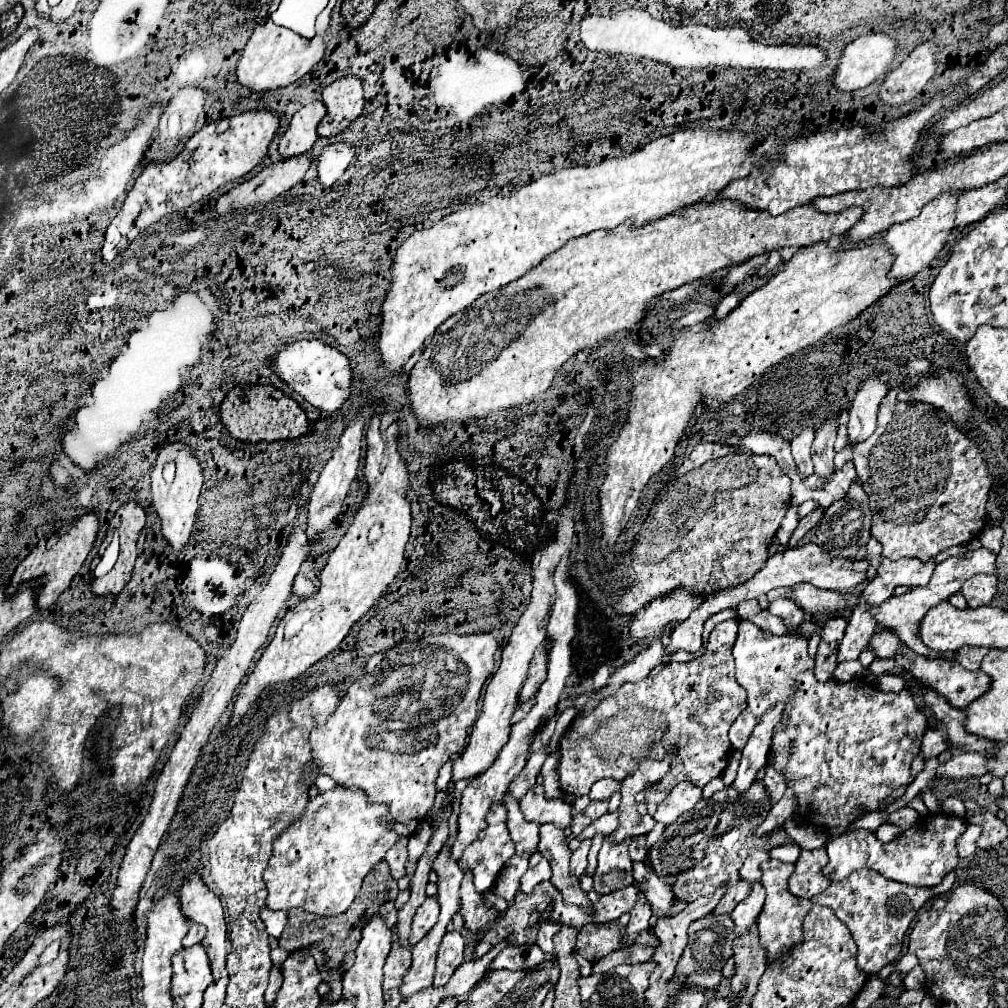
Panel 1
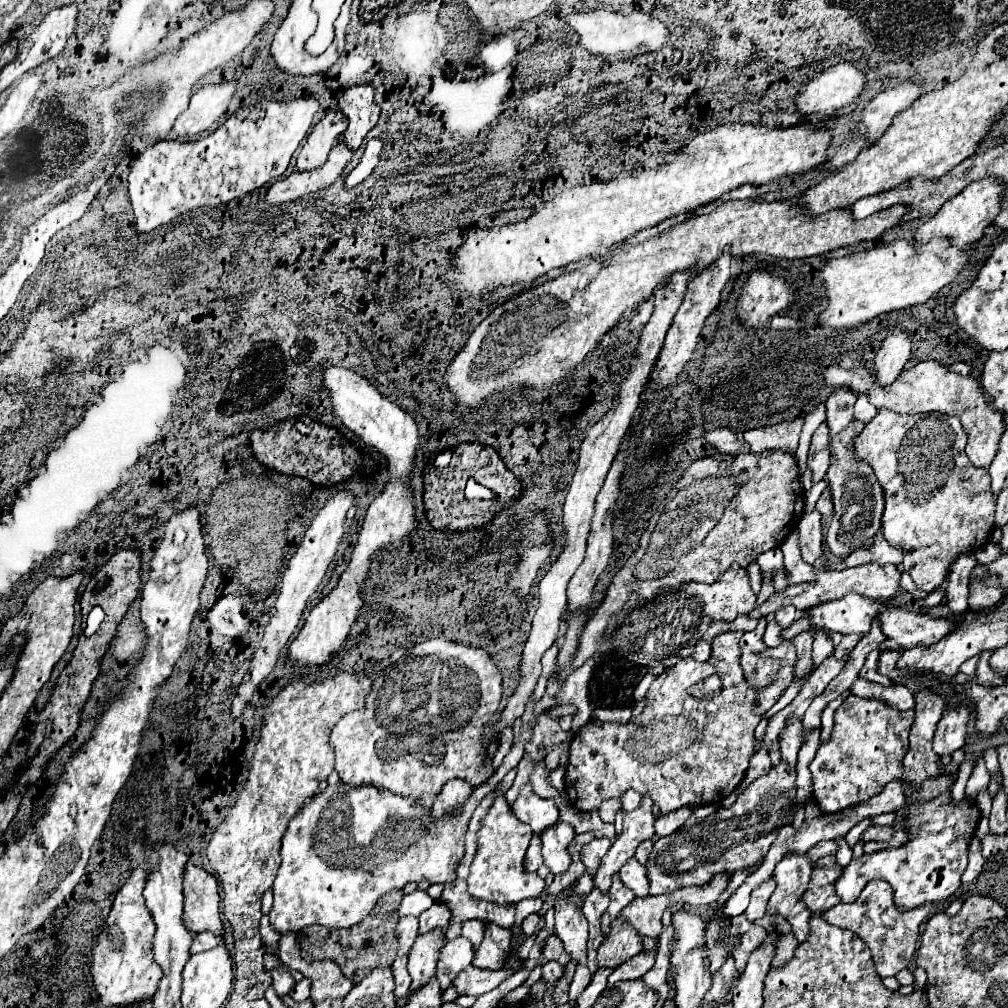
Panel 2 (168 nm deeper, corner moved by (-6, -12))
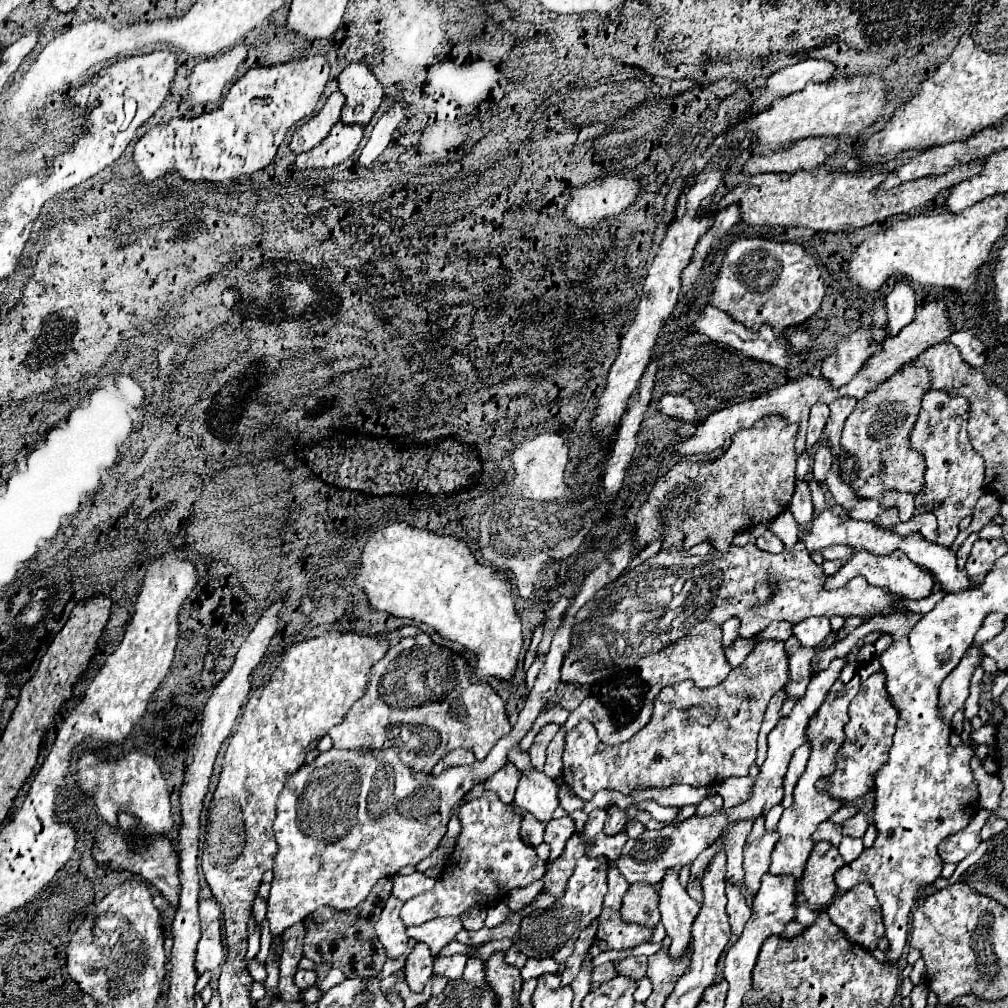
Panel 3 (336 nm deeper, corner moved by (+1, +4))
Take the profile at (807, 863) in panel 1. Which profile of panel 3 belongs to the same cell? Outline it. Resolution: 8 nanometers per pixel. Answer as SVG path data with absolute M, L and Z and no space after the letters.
M818 842L810 852L810 860L806 862L804 876L800 882L800 890L808 904L826 906L836 896L834 874L844 866L844 860L836 846L830 842Z

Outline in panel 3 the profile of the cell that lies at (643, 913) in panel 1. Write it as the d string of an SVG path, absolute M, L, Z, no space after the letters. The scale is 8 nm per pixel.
M606 962L606 964L598 966L598 968L594 968L592 978L590 978L590 988L592 988L592 990L596 990L600 984L604 984L604 982L612 980L616 974L618 974L618 972L616 972L616 968L614 968L614 964L612 964L612 962Z

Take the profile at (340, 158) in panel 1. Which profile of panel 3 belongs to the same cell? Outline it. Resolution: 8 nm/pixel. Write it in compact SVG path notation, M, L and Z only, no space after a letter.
M394 102L394 106L388 108L388 112L374 126L372 136L370 136L370 140L366 142L366 146L364 146L362 154L360 154L360 160L358 160L360 166L370 166L386 150L386 146L392 140L394 130L404 120L404 114L406 114L406 110L404 110L404 106L400 102Z

